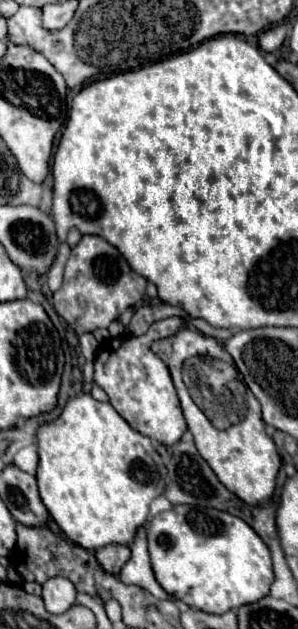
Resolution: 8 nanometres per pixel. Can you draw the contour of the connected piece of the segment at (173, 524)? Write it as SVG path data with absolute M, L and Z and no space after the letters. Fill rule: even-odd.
M175 505L151 519L149 555L159 585L205 613L225 613L269 595L275 579L265 541L239 517L199 505Z

